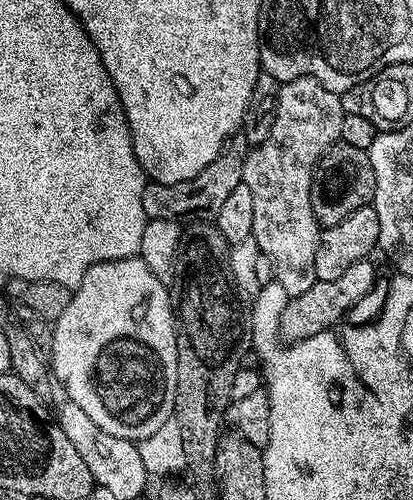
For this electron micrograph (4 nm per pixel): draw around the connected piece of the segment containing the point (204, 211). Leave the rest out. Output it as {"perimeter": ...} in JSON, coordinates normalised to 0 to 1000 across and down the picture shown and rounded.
{"perimeter":[[[574,262],[547,278],[538,302],[508,326],[508,334],[479,342],[470,358],[450,358],[441,366],[383,366],[358,362],[344,382],[344,422],[358,442],[373,438],[412,438],[443,444],[448,438],[465,442],[513,442],[538,416],[538,406],[554,396],[557,382],[588,364],[591,328],[600,316],[605,292],[591,276],[588,264]]]}

